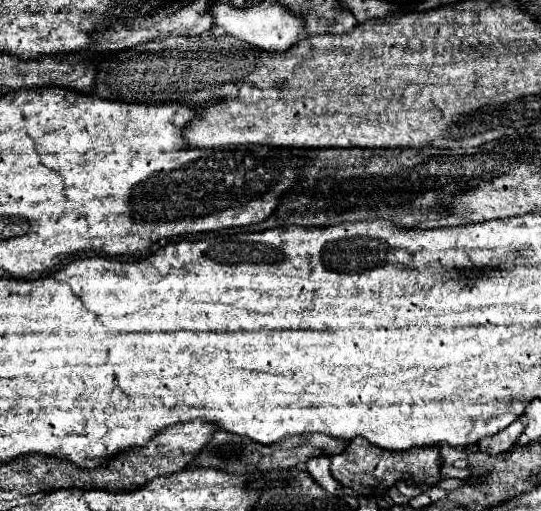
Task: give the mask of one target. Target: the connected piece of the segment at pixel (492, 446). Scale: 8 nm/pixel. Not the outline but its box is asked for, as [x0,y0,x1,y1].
[477,420,525,456]

